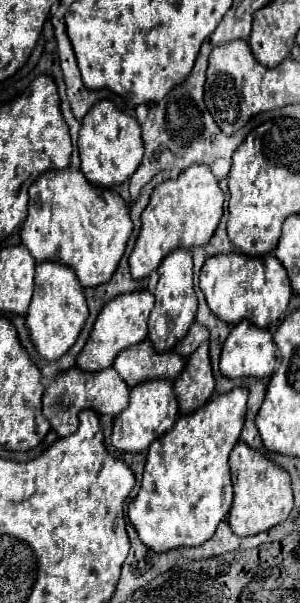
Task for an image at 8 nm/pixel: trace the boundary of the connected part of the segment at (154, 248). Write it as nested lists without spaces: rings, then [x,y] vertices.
[[[192,165],[176,179],[160,183],[152,191],[150,203],[142,213],[142,227],[128,261],[132,277],[148,277],[152,271],[158,269],[160,261],[174,249],[192,249],[198,245],[206,245],[222,219],[222,203],[224,193],[218,187],[218,179],[206,165]]]

